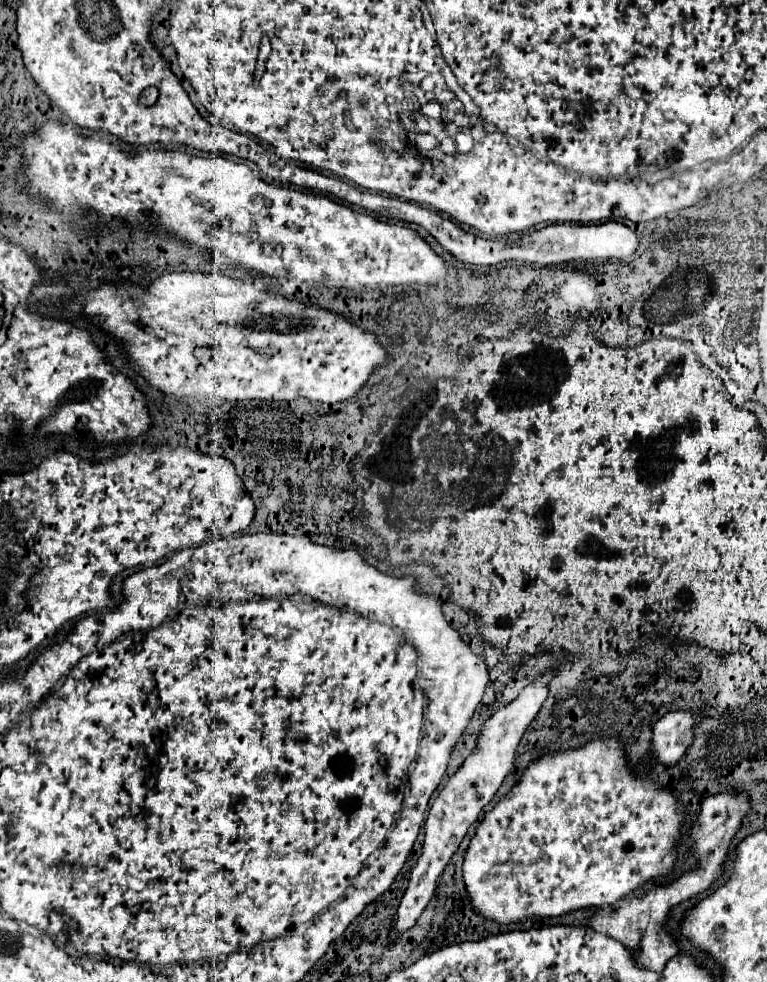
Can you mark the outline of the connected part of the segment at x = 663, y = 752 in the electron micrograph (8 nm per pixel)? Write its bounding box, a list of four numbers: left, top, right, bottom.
[653,710,695,764]

